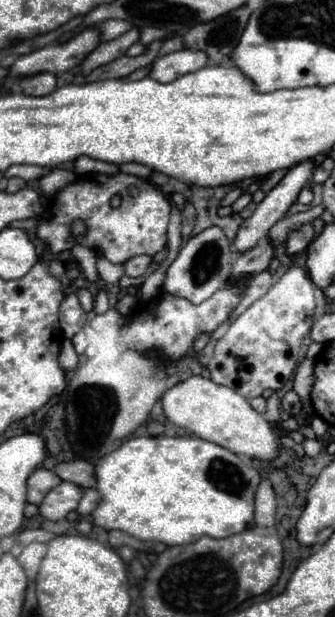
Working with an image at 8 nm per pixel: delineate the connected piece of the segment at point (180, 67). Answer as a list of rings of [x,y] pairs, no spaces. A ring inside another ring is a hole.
[[[188,49],[174,51],[174,53],[158,57],[152,63],[148,75],[160,83],[170,83],[178,79],[180,75],[198,71],[206,63],[208,63],[208,55],[204,55],[204,51],[188,51]]]

